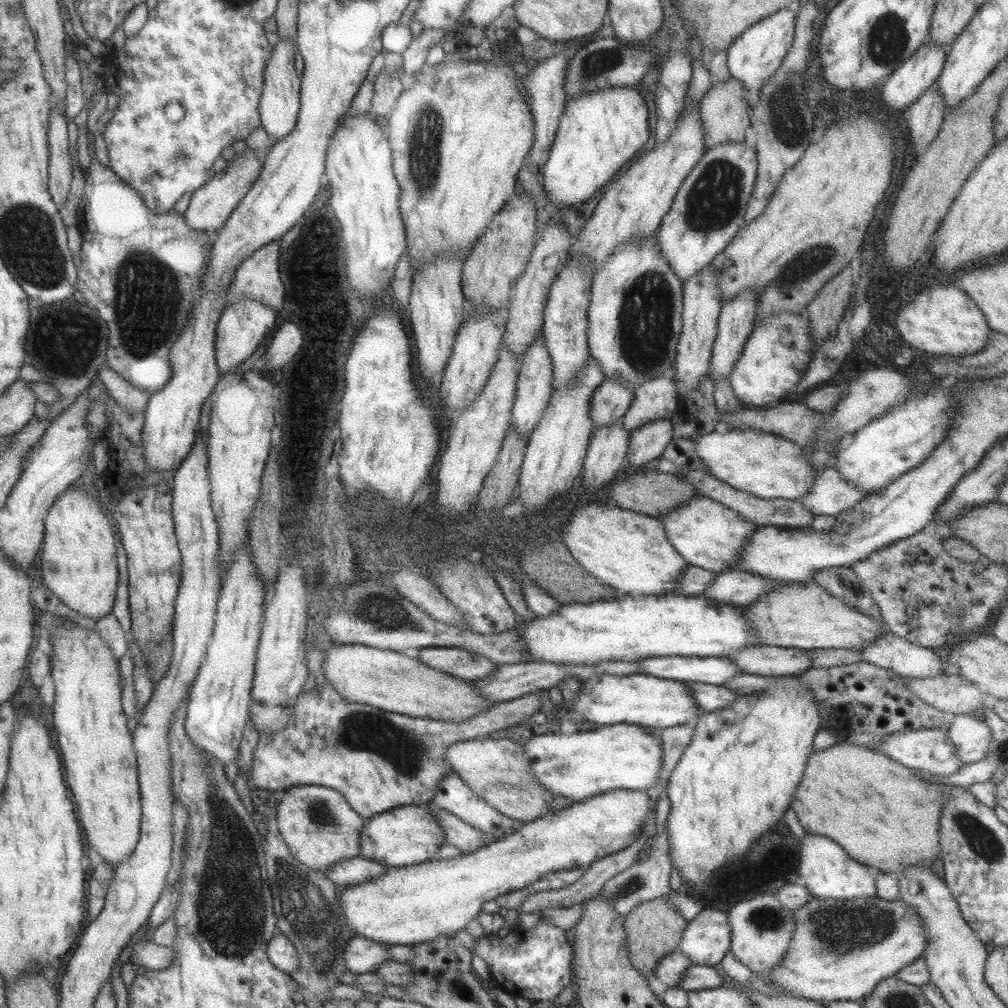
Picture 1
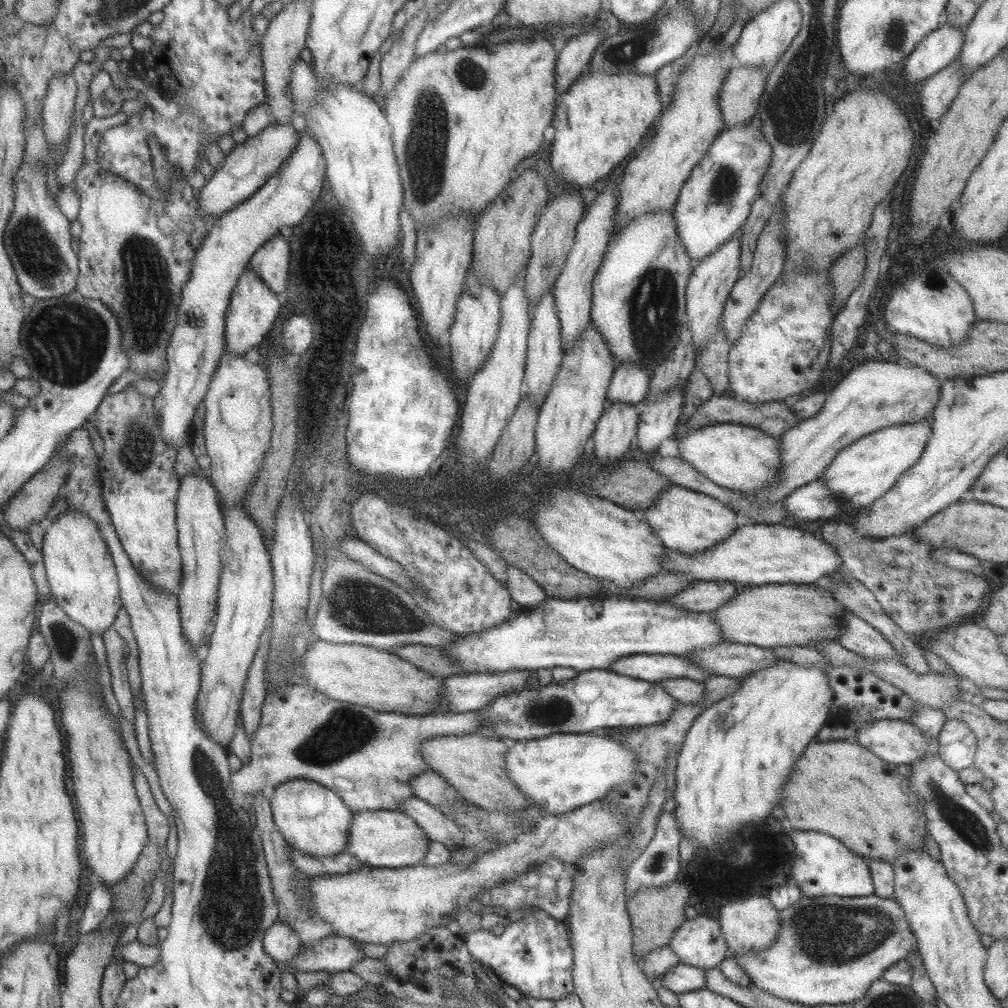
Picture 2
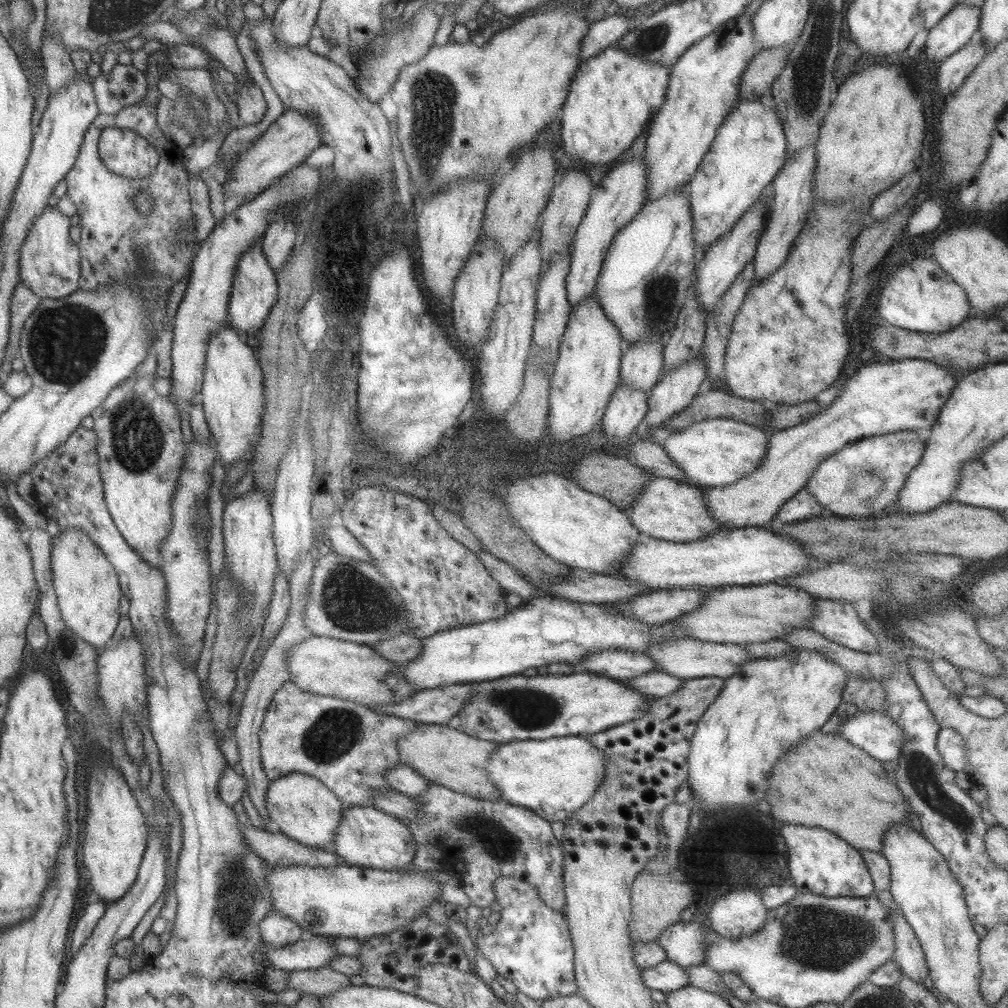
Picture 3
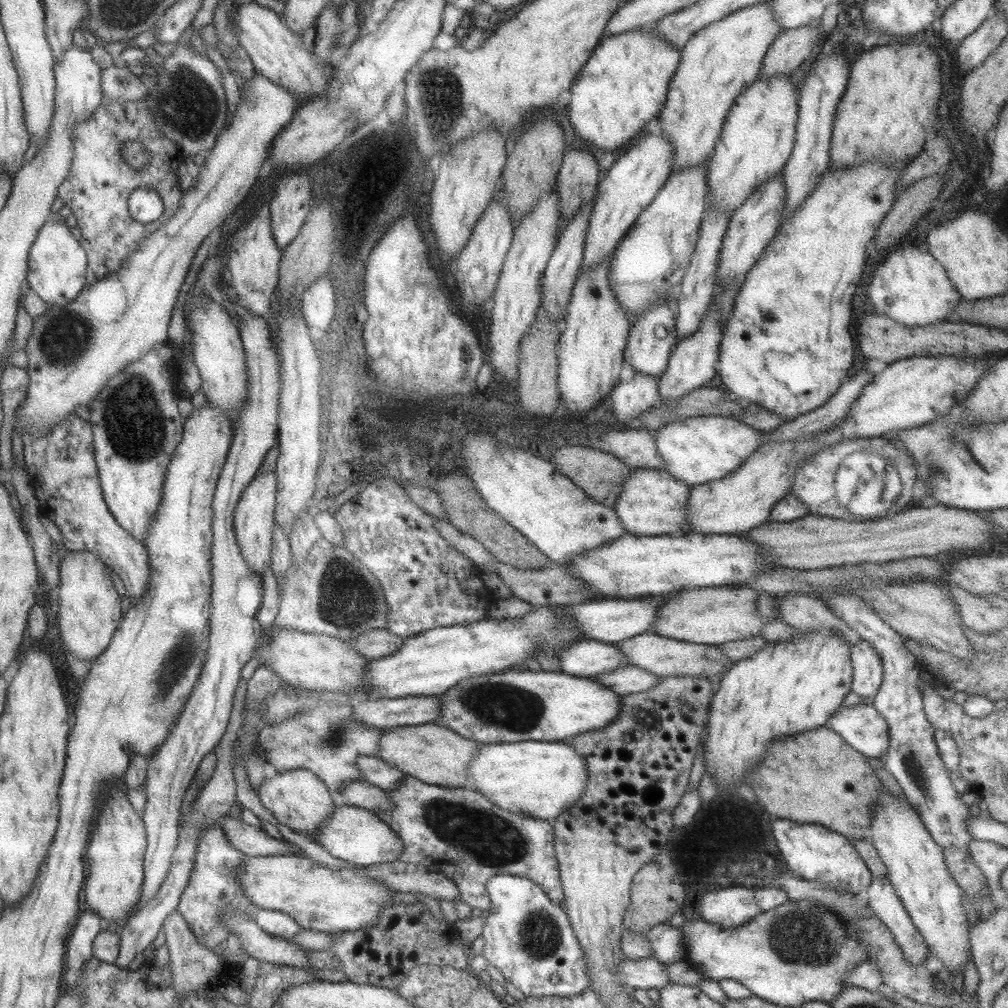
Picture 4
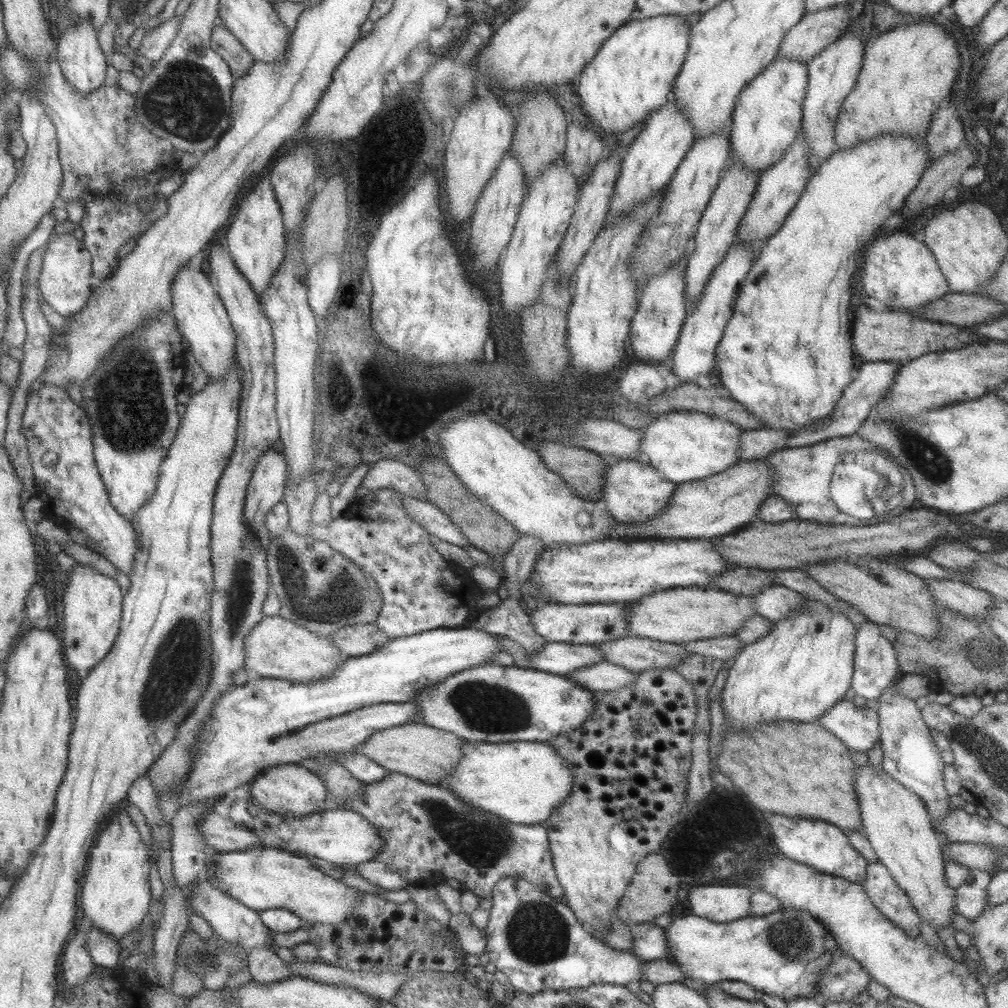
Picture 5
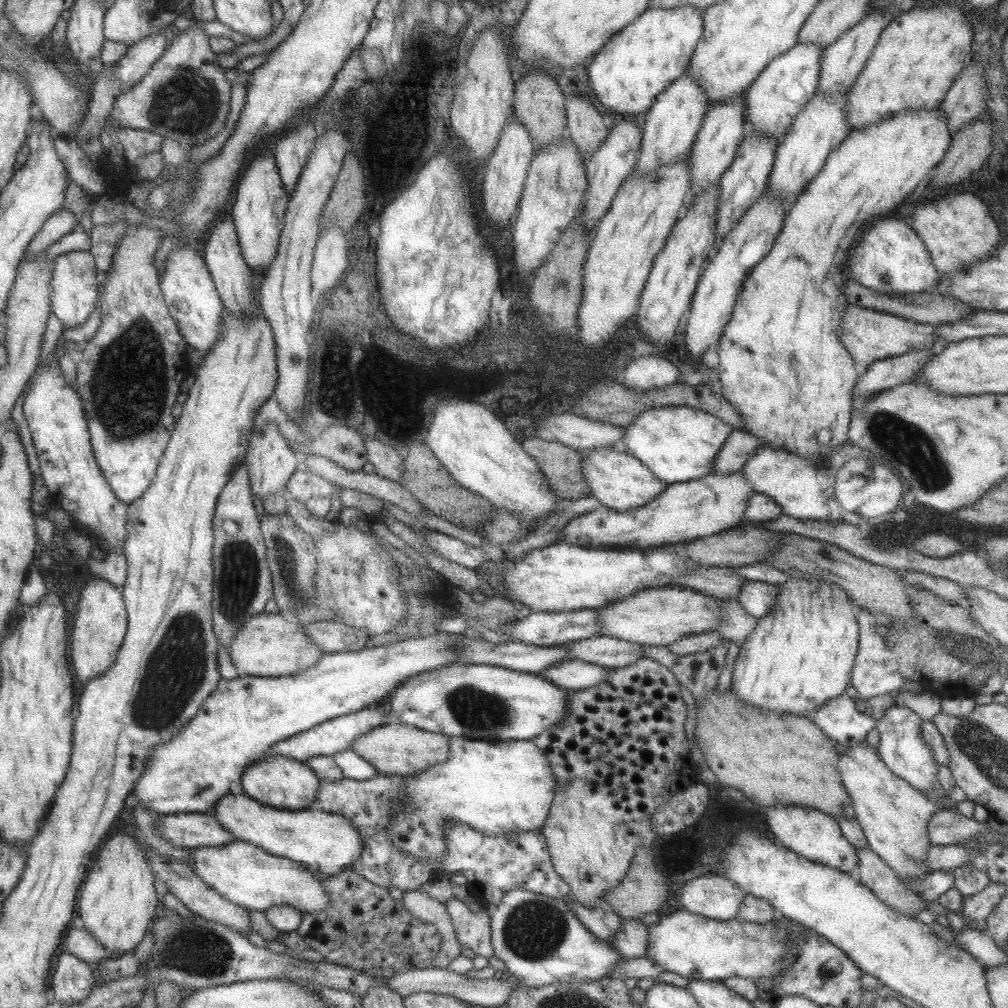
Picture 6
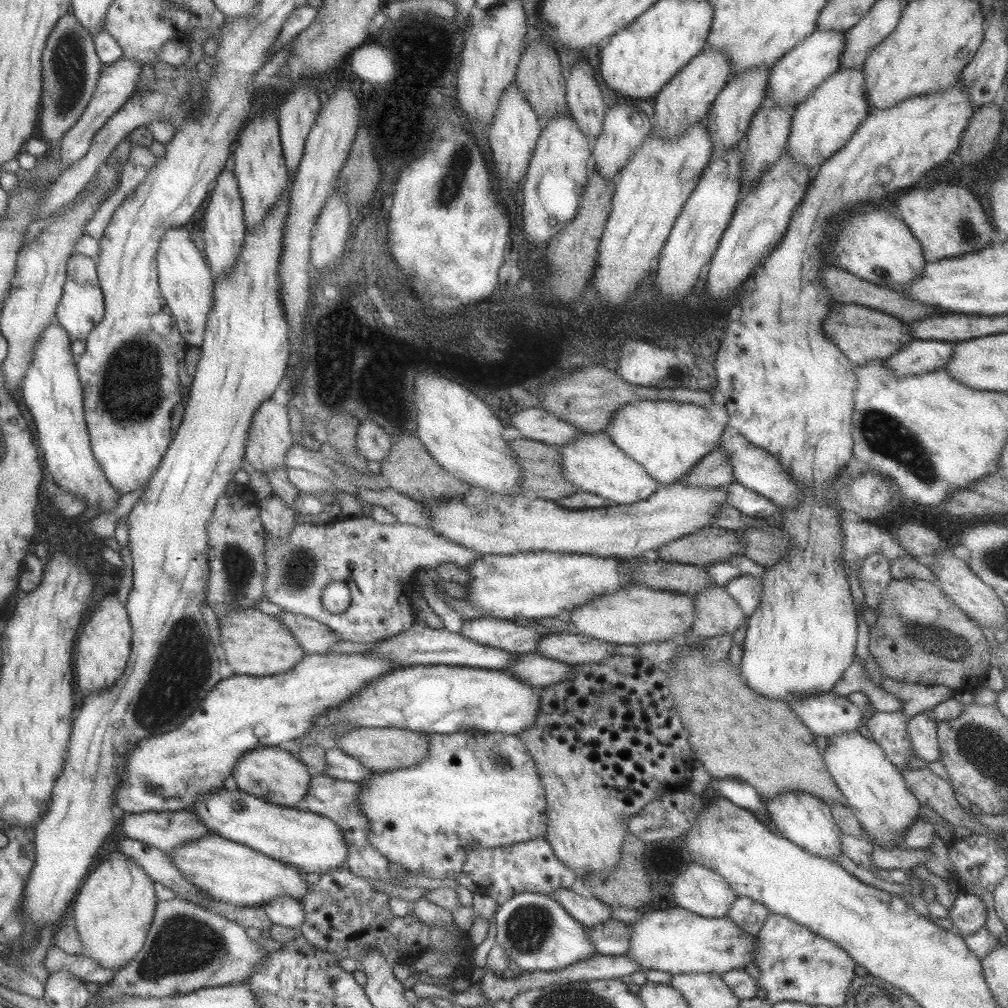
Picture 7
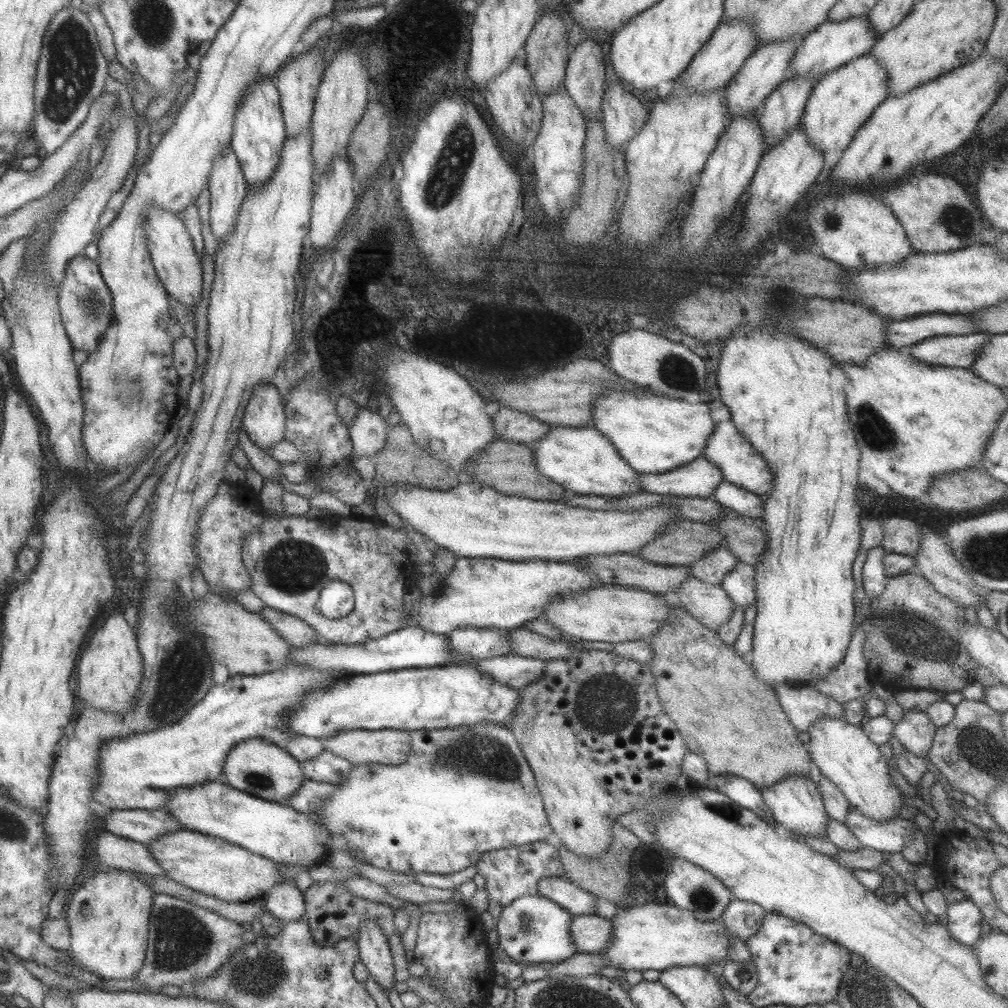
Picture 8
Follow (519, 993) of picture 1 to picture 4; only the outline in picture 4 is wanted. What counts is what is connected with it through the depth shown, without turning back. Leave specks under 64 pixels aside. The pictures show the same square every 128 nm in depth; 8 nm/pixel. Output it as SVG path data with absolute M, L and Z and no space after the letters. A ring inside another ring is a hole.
M492 876L486 882L489 914L482 927L482 955L525 997L574 996L588 988L583 953L561 904L553 904L528 878Z

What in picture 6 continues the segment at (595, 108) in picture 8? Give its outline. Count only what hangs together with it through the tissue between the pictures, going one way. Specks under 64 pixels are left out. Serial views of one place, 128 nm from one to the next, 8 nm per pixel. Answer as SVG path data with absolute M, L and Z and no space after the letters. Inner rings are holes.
M580 95L565 100L564 109L566 136L578 155L587 160L608 135L607 128L593 104Z

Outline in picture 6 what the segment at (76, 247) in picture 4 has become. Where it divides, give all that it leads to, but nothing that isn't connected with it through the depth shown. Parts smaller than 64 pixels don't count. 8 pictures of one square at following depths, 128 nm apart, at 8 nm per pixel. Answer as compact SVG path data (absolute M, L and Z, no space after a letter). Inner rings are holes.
M88 251L65 252L59 254L53 262L53 274L49 282L51 291L51 312L60 320L65 328L83 323L94 310L97 297L99 275L96 273L94 259Z

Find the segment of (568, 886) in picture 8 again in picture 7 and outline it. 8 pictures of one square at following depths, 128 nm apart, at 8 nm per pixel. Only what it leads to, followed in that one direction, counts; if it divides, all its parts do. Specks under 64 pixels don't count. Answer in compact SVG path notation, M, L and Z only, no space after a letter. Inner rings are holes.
M560 888L553 898L586 929L611 919L611 908L595 897L583 897L569 888Z

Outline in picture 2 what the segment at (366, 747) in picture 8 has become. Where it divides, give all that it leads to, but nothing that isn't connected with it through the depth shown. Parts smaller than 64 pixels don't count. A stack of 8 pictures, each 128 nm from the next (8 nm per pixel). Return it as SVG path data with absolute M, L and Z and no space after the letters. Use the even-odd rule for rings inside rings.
M472 733L429 739L419 745L419 754L425 759L427 768L437 772L441 778L445 778L461 796L465 797L467 802L489 812L511 812L512 810L526 809L530 805L530 800L513 786L513 782L509 780L509 776L505 772L505 755L507 755L508 748L509 743L504 740L481 738L477 733Z

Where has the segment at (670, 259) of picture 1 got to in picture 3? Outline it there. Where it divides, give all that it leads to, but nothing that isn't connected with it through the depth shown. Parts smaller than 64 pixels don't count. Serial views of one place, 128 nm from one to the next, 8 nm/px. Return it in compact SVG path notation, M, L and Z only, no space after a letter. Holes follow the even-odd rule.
M770 93L764 96L756 96L752 100L739 99L739 103L733 107L711 141L708 151L701 157L697 170L691 175L686 184L688 193L686 199L688 210L693 225L693 239L698 248L708 247L719 237L725 235L735 223L745 214L765 192L780 171L784 162L785 137L781 132L780 118L776 110L772 108Z

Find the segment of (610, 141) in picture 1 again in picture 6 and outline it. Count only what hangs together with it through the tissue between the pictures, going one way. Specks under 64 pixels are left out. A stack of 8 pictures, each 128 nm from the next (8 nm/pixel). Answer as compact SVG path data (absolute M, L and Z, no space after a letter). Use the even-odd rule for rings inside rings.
M692 6L649 8L634 18L590 58L587 80L593 98L620 117L645 113L655 97L686 72L691 53L703 32L701 10Z

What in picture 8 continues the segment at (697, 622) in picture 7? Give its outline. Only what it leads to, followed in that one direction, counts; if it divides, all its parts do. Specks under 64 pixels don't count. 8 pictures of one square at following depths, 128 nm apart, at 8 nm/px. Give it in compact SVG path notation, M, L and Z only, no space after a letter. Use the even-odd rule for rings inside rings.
M688 576L675 591L679 607L691 614L705 628L715 631L730 619L733 601L719 586Z

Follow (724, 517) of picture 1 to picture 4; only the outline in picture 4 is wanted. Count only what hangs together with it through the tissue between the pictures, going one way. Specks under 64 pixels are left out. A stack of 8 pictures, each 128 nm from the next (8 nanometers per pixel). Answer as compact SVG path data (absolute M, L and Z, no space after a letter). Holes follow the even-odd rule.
M645 467L631 468L630 475L623 483L620 495L612 507L617 520L623 525L627 533L635 536L659 536L661 534L674 534L684 532L688 528L687 521L687 499L691 487L680 480L675 480L663 469L649 469Z

